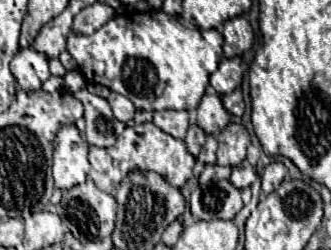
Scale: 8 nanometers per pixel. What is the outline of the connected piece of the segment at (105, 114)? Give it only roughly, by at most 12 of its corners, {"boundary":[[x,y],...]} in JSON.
{"boundary":[[87,90],[73,96],[85,106],[87,142],[111,148],[125,124],[109,102]]}

